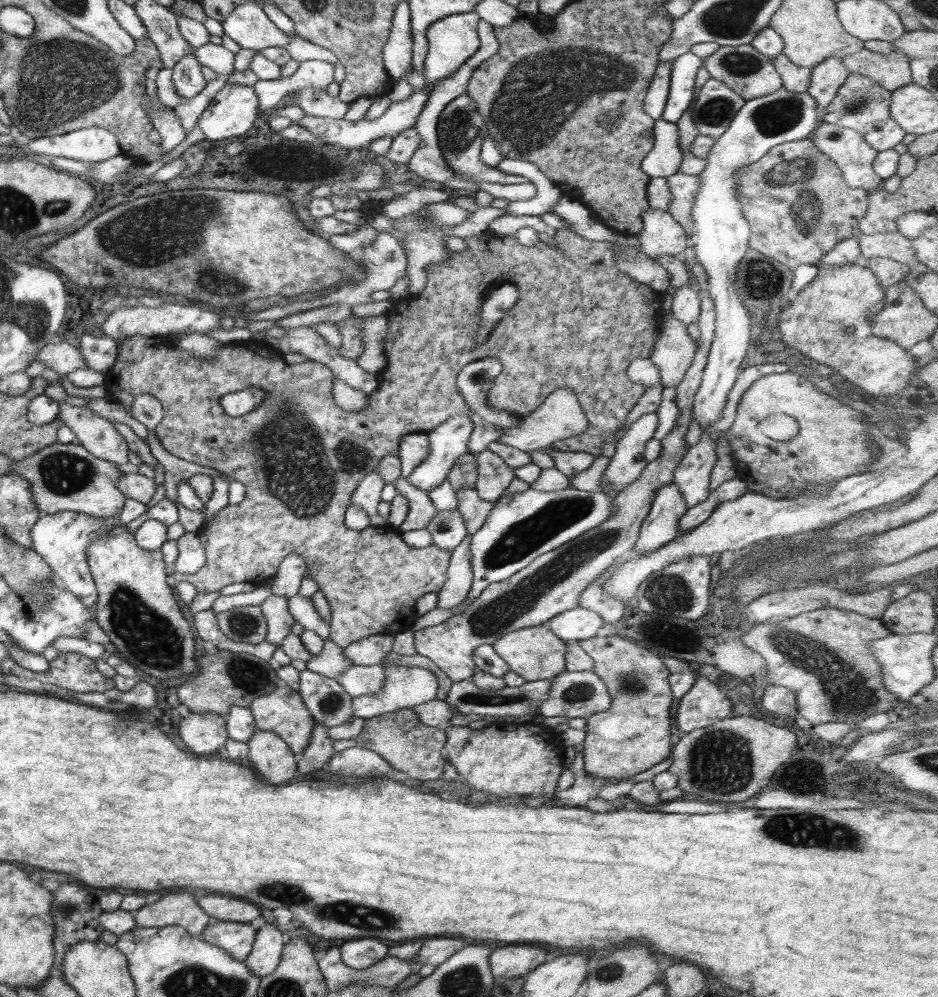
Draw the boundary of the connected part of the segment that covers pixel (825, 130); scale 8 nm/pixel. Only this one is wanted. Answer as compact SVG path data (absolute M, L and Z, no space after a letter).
M820 122L808 138L814 143L817 150L829 156L831 162L843 172L844 180L850 188L866 189L869 192L880 188L883 179L873 169L877 150L870 147L857 130L838 126L837 124Z

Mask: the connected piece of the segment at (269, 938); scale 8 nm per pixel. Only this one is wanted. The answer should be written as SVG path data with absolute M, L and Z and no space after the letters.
M266 923L256 931L256 938L250 954L246 957L245 965L260 979L270 974L280 962L286 944L283 930L284 928Z

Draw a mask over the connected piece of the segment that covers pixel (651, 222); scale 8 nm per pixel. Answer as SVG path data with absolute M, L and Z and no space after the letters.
M650 207L643 216L643 231L635 237L640 241L641 251L652 258L681 256L690 246L690 238L668 211Z

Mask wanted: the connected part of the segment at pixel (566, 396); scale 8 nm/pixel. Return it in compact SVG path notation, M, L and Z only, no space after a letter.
M560 388L560 390L554 390L552 394L548 394L544 402L534 412L520 420L520 424L504 429L503 436L497 441L528 453L543 451L552 447L557 441L560 442L582 434L586 424L582 407L579 402L576 402L574 392L570 388Z

